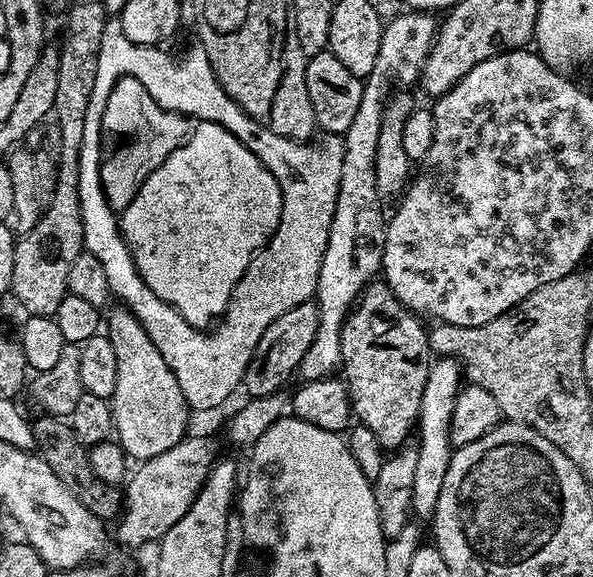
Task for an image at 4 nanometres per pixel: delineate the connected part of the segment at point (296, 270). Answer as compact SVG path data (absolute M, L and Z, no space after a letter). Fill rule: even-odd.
M114 17L107 22L104 29L104 41L100 45L100 61L96 65L94 96L88 105L84 139L83 144L80 145L79 197L83 215L85 250L90 251L92 257L97 257L102 262L104 274L108 277L111 296L115 300L118 299L117 302L121 306L127 307L140 321L140 325L144 325L144 333L148 333L148 337L152 337L152 345L156 345L156 349L160 349L160 357L164 357L164 361L168 361L168 369L172 369L180 389L186 394L187 408L197 412L196 410L210 411L213 407L220 406L234 390L242 387L242 378L248 369L248 361L252 361L252 353L256 353L256 345L260 345L260 337L264 337L264 329L268 329L268 325L272 325L272 321L276 321L276 317L288 313L288 309L296 309L296 305L309 303L315 298L318 290L320 261L324 257L324 249L328 245L328 233L340 189L340 167L344 161L344 148L341 138L336 135L323 134L321 136L323 139L319 143L299 141L272 133L272 129L257 123L254 117L247 113L245 106L239 100L226 94L225 89L218 84L216 73L212 73L212 65L208 61L208 53L204 53L201 45L193 46L179 57L177 63L168 52L162 51L166 49L161 46L149 47L128 41L128 37L124 37L121 18ZM126 75L134 75L136 81L140 81L140 85L144 85L144 89L148 89L148 93L152 93L152 97L164 109L177 111L179 115L185 115L194 121L215 123L228 129L228 133L232 133L232 137L241 141L273 173L274 179L278 182L278 188L282 190L282 212L278 227L274 230L274 236L255 255L246 272L240 277L226 306L225 315L217 320L216 326L211 331L188 325L188 321L184 321L184 317L180 317L178 310L172 305L168 305L168 301L160 301L160 297L156 297L156 293L152 293L152 289L148 289L148 285L144 285L134 264L130 246L122 236L119 216L110 208L106 194L102 191L104 155L103 152L98 152L98 135L100 136L102 131L102 114L116 81Z

